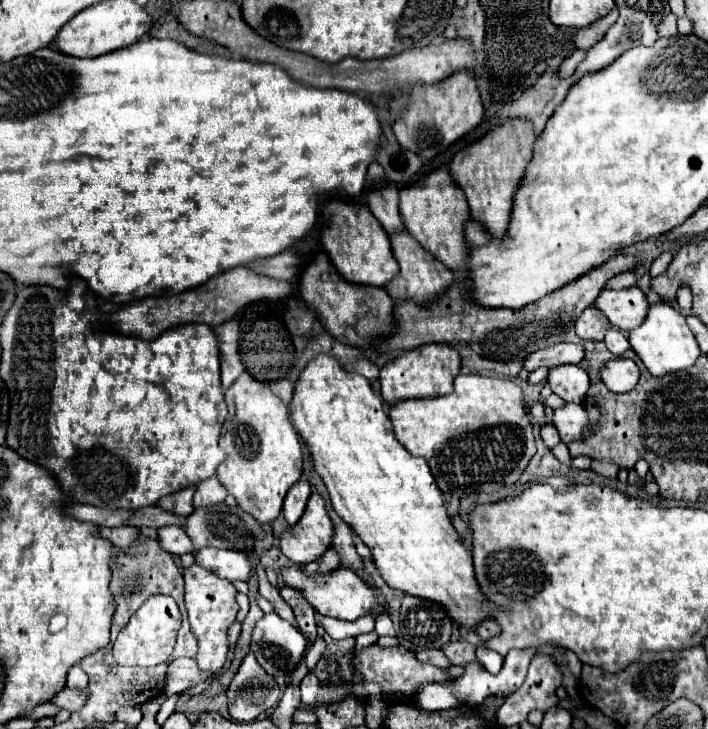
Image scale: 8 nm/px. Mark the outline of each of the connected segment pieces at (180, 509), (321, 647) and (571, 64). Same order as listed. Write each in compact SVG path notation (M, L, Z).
M187 486L175 494L161 498L159 506L171 512L177 512L181 516L189 516L193 512L193 494L195 494L195 486Z
M320 638L307 650L304 660L309 670L312 670L317 662L323 657L325 648L326 643Z
M575 50L571 56L564 60L564 62L559 67L559 77L568 78L576 70L577 66L586 56L587 51L584 50Z

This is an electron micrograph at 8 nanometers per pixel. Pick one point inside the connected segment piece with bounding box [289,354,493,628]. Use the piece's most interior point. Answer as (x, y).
(389, 497)

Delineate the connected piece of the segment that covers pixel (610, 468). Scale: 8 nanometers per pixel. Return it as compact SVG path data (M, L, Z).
M593 460L593 464L591 464L591 470L597 474L601 474L601 476L605 476L605 478L617 478L617 466L615 464L611 464L611 462L597 462L597 460Z

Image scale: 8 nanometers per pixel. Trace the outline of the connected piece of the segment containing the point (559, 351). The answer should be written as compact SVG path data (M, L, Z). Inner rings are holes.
M559 342L553 344L545 350L537 350L527 356L525 368L533 372L539 366L559 366L559 364L579 364L585 358L585 348L581 344L569 344L569 342Z

